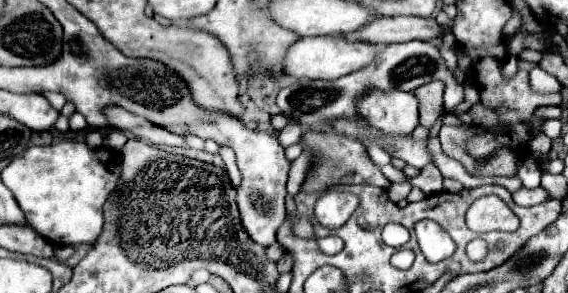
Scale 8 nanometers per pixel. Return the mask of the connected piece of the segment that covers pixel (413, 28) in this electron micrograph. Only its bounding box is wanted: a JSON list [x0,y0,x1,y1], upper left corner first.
[353,16,445,44]

